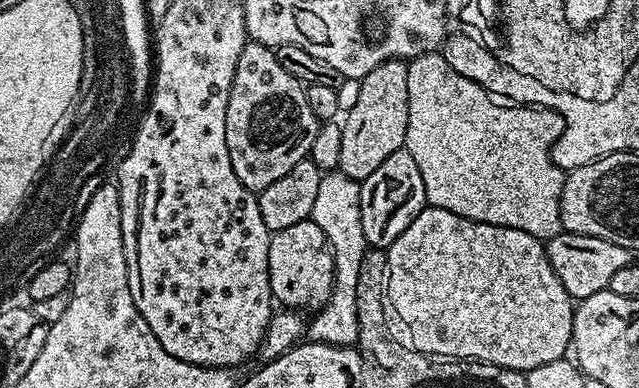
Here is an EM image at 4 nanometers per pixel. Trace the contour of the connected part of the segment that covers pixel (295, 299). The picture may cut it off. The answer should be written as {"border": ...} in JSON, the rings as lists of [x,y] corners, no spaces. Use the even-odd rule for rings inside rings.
{"border":[[[314,220],[296,222],[288,230],[273,233],[268,250],[270,289],[275,301],[286,310],[318,310],[330,297],[334,285],[334,255],[324,230]]]}

